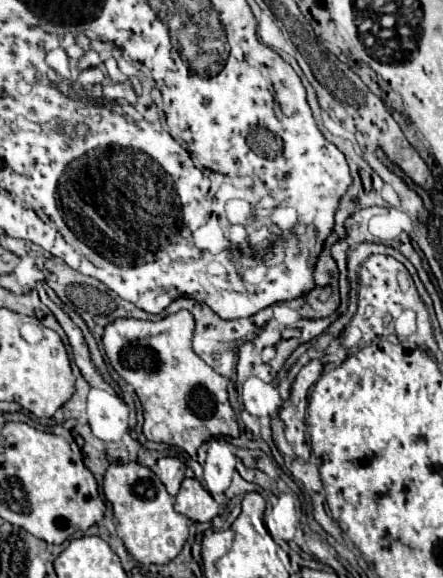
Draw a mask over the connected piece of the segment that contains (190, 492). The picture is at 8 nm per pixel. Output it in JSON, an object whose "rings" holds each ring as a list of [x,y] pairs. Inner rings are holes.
{"rings":[[[185,479],[175,497],[175,511],[191,521],[207,523],[219,515],[219,505],[197,479]]]}

